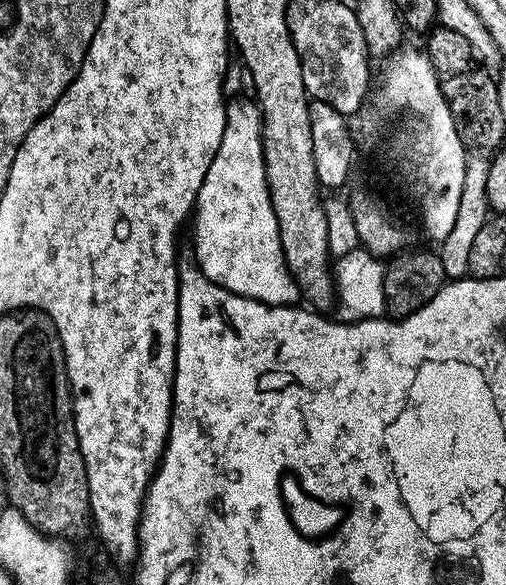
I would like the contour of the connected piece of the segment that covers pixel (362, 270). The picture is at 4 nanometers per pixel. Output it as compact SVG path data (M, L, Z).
M341 204L337 214L341 217L341 250L345 255L338 262L336 259L333 270L336 317L342 322L362 322L364 318L380 318L386 313L383 296L386 263L370 250L358 248L361 246L359 232L355 230L353 212L348 205Z

